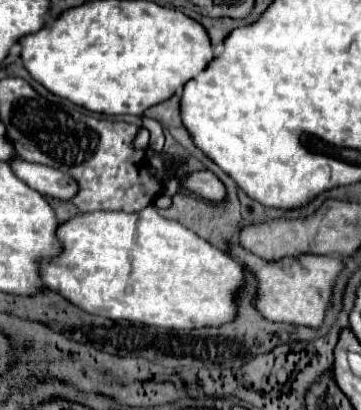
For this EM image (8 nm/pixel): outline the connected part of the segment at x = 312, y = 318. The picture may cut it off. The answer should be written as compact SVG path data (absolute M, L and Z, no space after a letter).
M231 244L229 252L241 264L249 266L255 272L255 276L259 278L257 308L261 310L261 314L267 320L287 322L287 324L295 324L295 326L309 326L309 328L319 328L323 324L323 318L331 306L333 284L343 270L341 258L305 254L305 256L299 256L299 260L289 258L289 260L281 260L281 262L267 262L267 260L259 260L253 254L247 254L237 244Z

